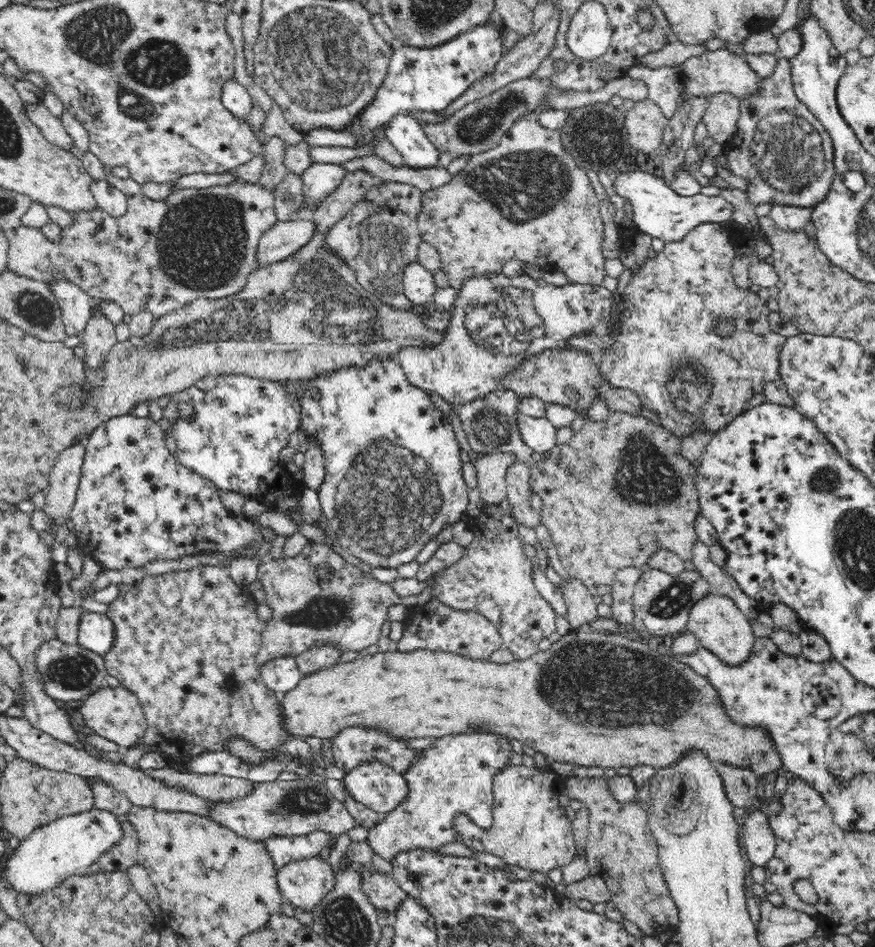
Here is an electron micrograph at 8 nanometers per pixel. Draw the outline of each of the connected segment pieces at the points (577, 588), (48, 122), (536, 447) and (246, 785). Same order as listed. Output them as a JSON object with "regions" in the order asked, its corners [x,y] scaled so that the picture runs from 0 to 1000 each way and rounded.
{"regions":[[[[661,611],[645,615],[641,621],[648,641],[648,655],[653,665],[670,664],[672,659],[686,653],[679,629]]],[[[49,109],[29,110],[29,117],[32,125],[47,137],[55,150],[80,159],[85,154],[82,146],[73,137],[69,124],[61,122]]],[[[593,434],[590,449],[599,469],[610,476],[622,478],[634,472],[637,452],[624,440],[608,441]]],[[[197,810],[166,813],[167,818],[190,827],[192,831],[217,836],[240,848],[264,846],[286,838],[290,827],[287,824],[255,817],[229,817],[202,814]]]]}

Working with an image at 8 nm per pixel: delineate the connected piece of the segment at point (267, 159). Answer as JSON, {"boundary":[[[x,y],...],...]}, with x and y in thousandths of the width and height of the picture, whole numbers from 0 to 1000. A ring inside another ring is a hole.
{"boundary":[[[313,144],[301,154],[302,180],[297,184],[296,193],[306,201],[313,201],[330,181],[325,173],[329,154],[325,148]]]}

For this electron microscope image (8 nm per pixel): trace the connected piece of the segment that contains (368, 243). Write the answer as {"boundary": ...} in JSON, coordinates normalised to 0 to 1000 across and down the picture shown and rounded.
{"boundary":[[[430,213],[432,222],[409,237],[413,262],[403,275],[403,283],[410,288],[408,297],[418,307],[434,318],[450,325],[472,327],[467,315],[461,309],[461,279],[478,276],[478,262],[482,256],[481,246],[477,240],[475,229],[462,226],[451,219],[438,213]]]}

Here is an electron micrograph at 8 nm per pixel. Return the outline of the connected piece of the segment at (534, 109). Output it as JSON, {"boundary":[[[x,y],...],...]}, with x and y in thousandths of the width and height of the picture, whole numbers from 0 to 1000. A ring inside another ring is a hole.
{"boundary":[[[609,79],[598,82],[570,93],[558,101],[543,106],[527,114],[521,120],[510,125],[504,130],[482,130],[483,138],[490,150],[502,162],[514,161],[521,164],[543,164],[555,161],[562,155],[571,153],[585,132],[600,120],[615,119],[615,114],[629,114],[649,117],[679,109],[691,109],[701,101],[720,103],[726,108],[738,105],[742,97],[738,88],[718,80],[707,83],[696,83],[690,93],[681,96],[661,97],[656,95],[640,95],[632,90],[630,82],[613,82]]]}

